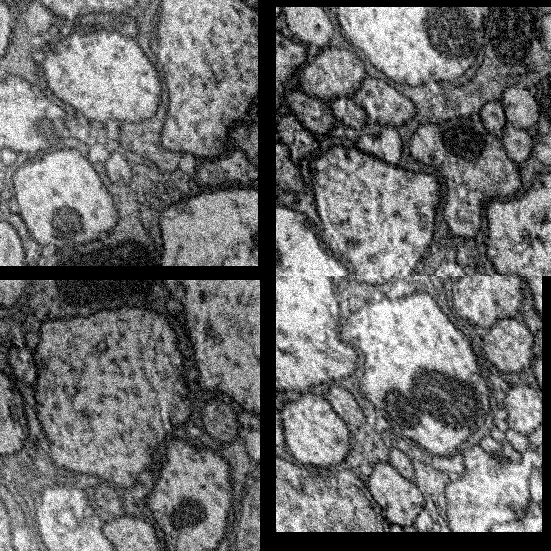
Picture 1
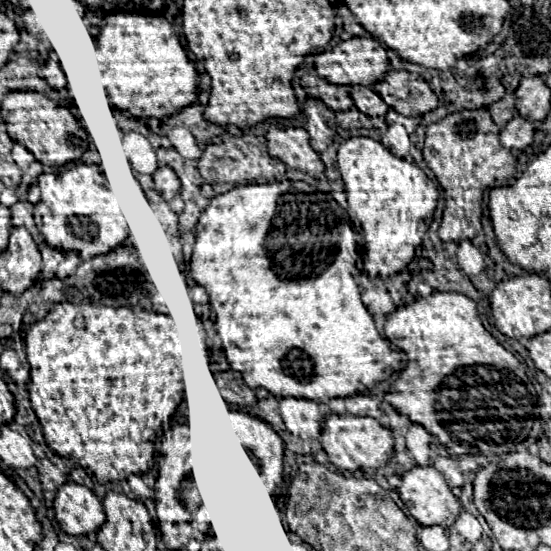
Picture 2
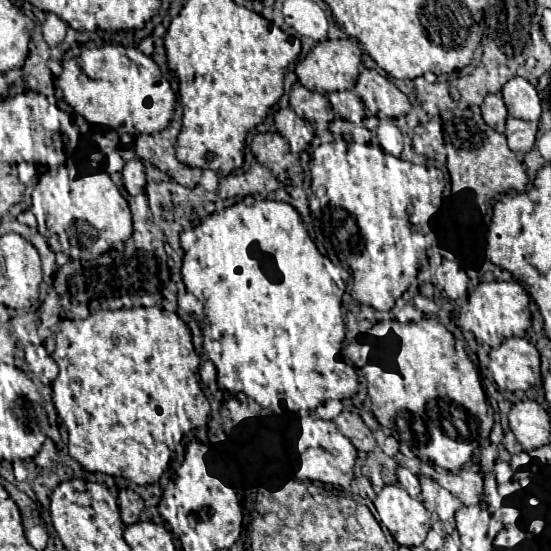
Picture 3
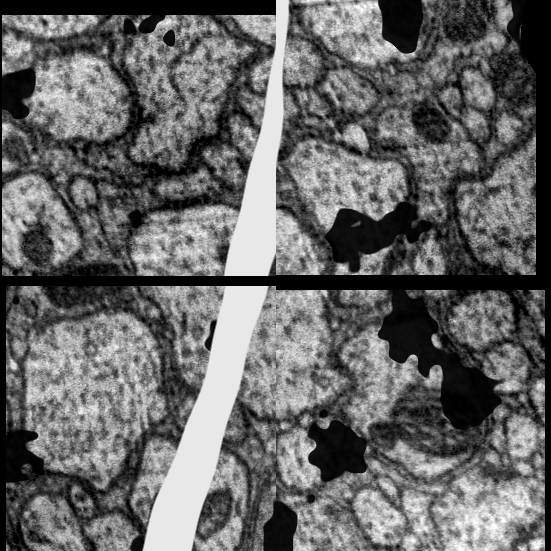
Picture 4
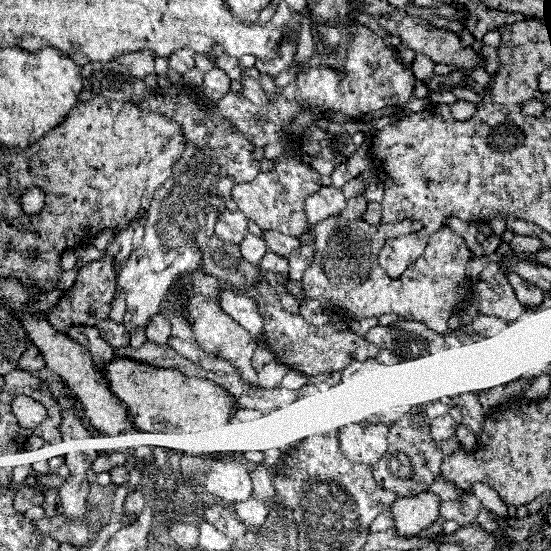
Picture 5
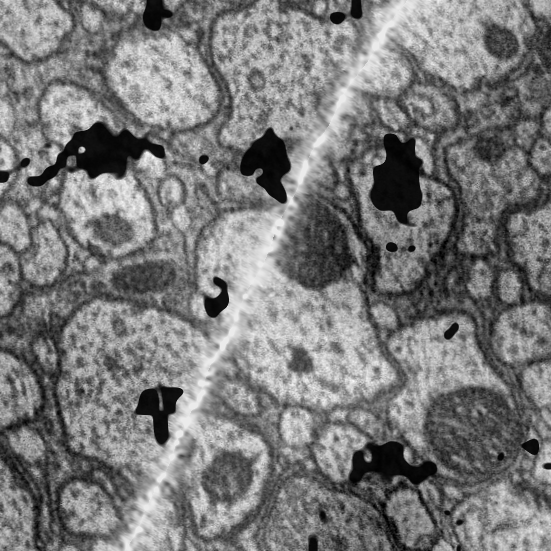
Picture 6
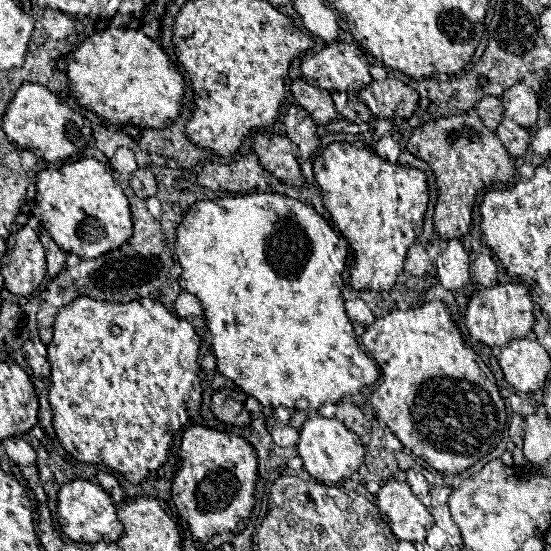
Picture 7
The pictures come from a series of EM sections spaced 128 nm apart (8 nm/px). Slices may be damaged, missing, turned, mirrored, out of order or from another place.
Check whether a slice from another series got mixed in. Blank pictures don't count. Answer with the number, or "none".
5

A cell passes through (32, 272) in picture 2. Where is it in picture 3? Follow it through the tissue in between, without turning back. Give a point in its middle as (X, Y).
(18, 264)

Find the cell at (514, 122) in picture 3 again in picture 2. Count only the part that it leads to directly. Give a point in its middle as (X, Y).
(517, 135)

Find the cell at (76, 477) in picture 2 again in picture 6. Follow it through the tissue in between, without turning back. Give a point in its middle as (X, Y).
(99, 476)

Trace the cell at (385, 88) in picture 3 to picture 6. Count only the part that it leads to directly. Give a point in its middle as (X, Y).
(445, 118)

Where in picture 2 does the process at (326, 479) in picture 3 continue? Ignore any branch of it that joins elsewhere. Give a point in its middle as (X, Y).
(352, 442)

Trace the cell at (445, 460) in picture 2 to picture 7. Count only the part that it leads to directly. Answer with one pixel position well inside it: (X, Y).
(421, 488)

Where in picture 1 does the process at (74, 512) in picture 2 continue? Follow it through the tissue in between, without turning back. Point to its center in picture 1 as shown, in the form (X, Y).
(87, 543)

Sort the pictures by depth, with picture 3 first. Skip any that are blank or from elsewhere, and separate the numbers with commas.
3, 1, 4, 7, 6, 2

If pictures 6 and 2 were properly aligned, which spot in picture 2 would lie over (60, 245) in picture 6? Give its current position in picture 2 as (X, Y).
(33, 252)

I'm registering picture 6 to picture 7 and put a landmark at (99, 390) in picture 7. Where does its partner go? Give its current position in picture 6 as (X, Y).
(107, 391)

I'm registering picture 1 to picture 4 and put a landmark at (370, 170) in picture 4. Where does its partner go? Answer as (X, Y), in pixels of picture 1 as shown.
(395, 182)

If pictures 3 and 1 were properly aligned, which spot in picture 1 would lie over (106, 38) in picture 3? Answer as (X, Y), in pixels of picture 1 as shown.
(88, 28)

